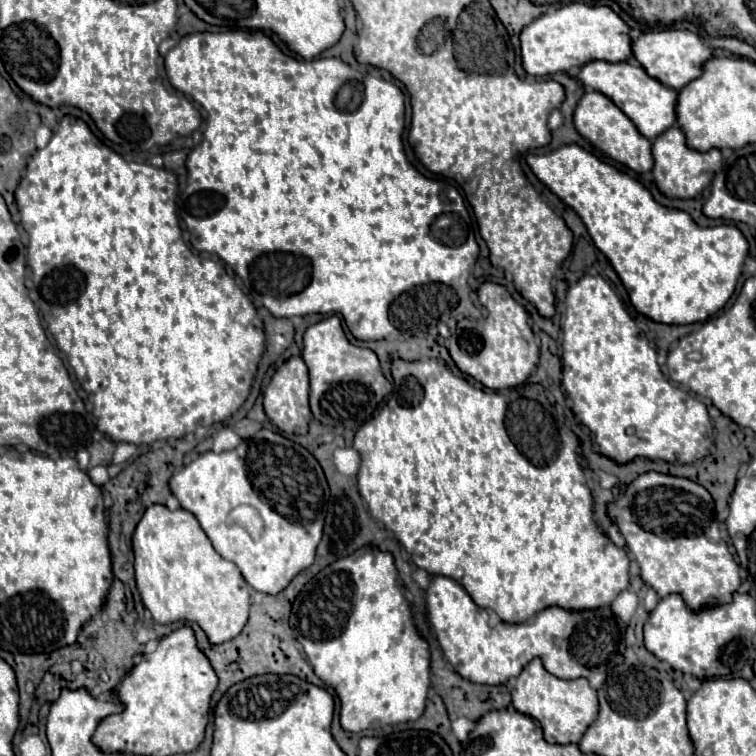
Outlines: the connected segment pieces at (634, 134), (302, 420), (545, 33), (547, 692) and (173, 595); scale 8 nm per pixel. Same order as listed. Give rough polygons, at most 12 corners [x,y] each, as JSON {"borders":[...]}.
{"borders":[[[586,91],[574,127],[608,159],[640,175],[652,143],[606,95]],[[290,357],[264,389],[284,433],[308,433],[308,369]],[[572,3],[520,33],[530,75],[632,57],[610,7]],[[532,659],[512,705],[544,739],[578,743],[598,715],[586,679],[558,679]],[[150,505],[132,535],[156,623],[212,645],[248,621],[250,585],[186,509]]]}

